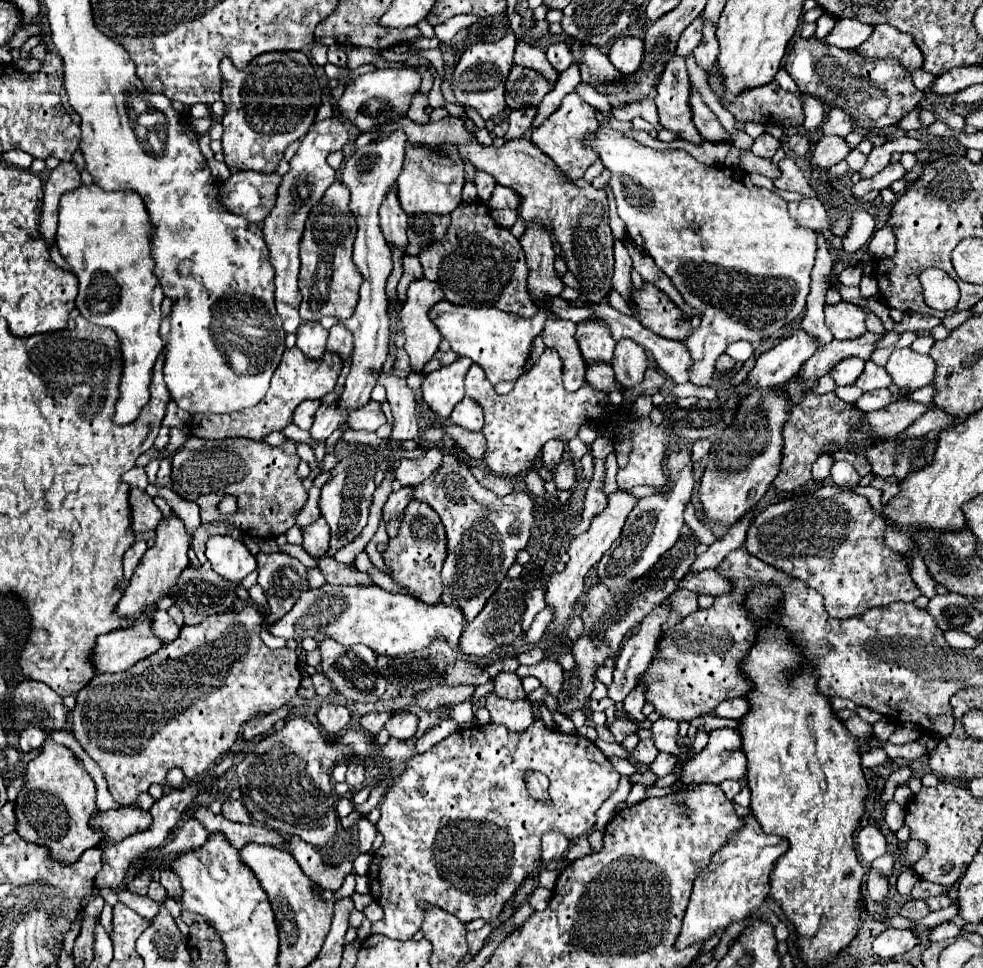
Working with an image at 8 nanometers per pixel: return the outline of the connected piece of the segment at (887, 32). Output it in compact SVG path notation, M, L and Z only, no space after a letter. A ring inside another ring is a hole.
M878 24L872 32L872 36L856 48L856 52L862 58L870 60L880 60L880 58L894 58L898 60L908 72L914 72L922 68L924 56L920 48L914 44L914 38L888 26L888 24Z

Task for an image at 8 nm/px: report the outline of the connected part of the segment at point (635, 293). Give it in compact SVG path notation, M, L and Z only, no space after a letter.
M644 282L642 288L632 286L632 302L636 304L642 326L654 334L680 342L690 336L690 320L682 318L684 312L654 284Z

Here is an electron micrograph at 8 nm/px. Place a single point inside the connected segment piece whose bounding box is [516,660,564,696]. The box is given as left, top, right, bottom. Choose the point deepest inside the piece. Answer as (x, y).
(550, 673)

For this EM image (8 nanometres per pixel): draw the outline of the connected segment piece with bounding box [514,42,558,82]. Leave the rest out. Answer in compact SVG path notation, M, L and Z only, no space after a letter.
M518 42L516 50L514 50L514 64L524 66L524 68L536 68L538 72L544 72L544 76L548 76L548 80L558 78L558 72L550 66L544 50L536 44L528 44L528 42Z

